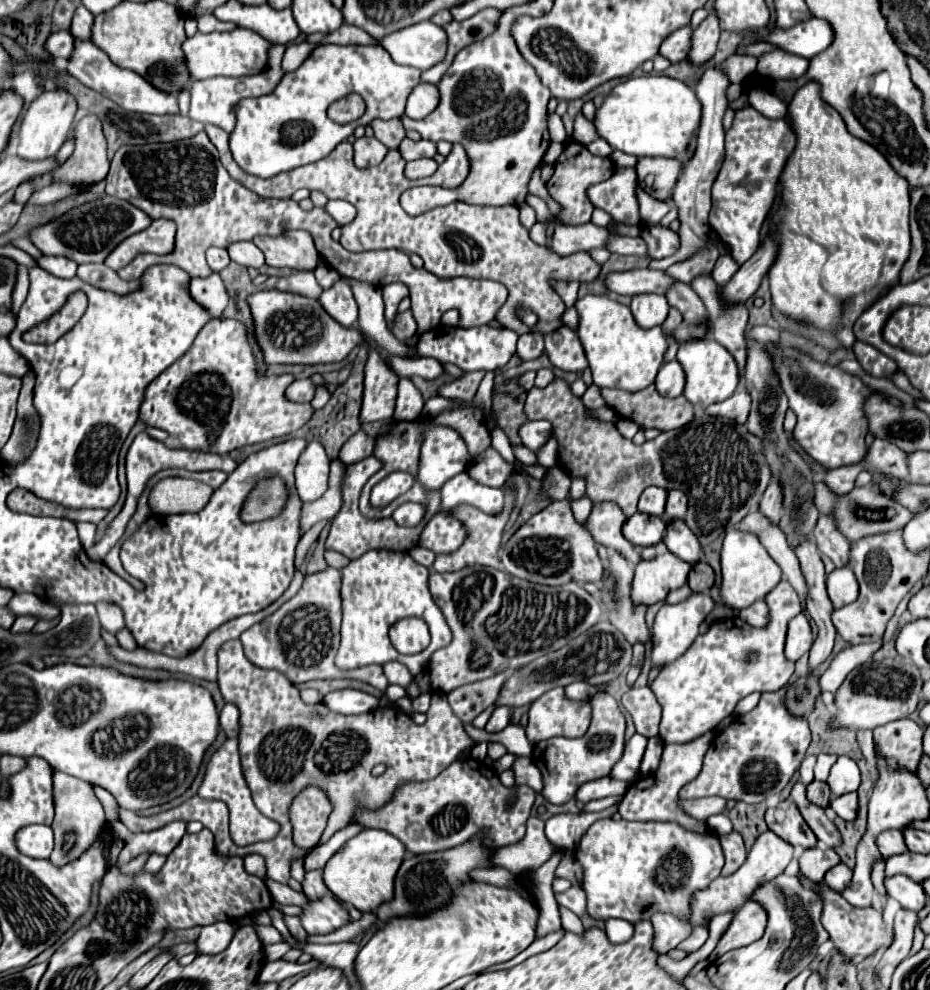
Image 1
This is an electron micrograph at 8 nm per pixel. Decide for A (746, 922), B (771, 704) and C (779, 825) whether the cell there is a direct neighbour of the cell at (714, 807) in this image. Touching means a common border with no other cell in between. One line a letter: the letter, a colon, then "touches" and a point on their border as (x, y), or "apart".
A: apart
B: touches (704, 796)
C: apart

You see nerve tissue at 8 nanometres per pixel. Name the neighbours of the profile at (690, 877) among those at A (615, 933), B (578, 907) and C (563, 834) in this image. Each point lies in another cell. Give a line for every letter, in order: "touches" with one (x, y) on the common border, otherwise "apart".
A: touches (621, 919)
B: touches (586, 898)
C: touches (587, 830)

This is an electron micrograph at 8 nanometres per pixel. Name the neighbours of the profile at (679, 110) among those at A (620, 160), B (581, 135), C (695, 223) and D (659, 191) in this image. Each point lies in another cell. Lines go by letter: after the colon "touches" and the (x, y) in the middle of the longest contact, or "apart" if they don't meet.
A: touches (626, 153)
B: touches (595, 129)
C: touches (701, 109)
D: touches (662, 157)

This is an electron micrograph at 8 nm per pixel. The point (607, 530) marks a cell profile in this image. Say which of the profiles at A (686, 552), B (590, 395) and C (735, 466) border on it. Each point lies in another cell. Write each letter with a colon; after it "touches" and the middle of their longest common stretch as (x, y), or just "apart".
A: apart
B: apart
C: touches (613, 503)

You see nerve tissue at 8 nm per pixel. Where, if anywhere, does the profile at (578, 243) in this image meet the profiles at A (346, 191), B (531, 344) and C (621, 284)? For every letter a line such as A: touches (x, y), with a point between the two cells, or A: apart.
A: touches (567, 255)
B: apart
C: apart

